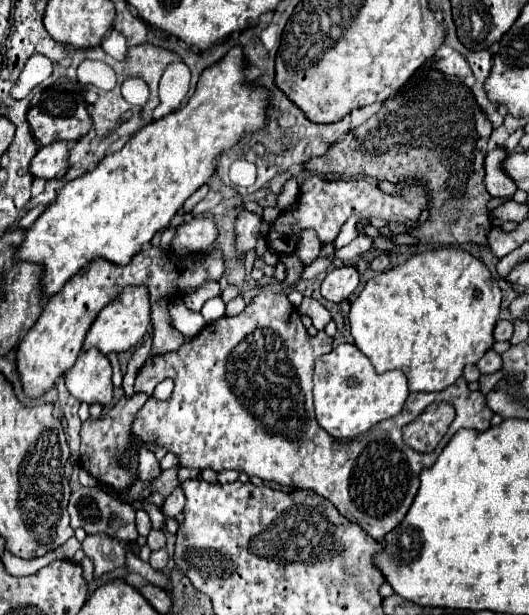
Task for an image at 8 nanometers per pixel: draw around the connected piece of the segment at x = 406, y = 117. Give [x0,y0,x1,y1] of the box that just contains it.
[304,67,492,247]

